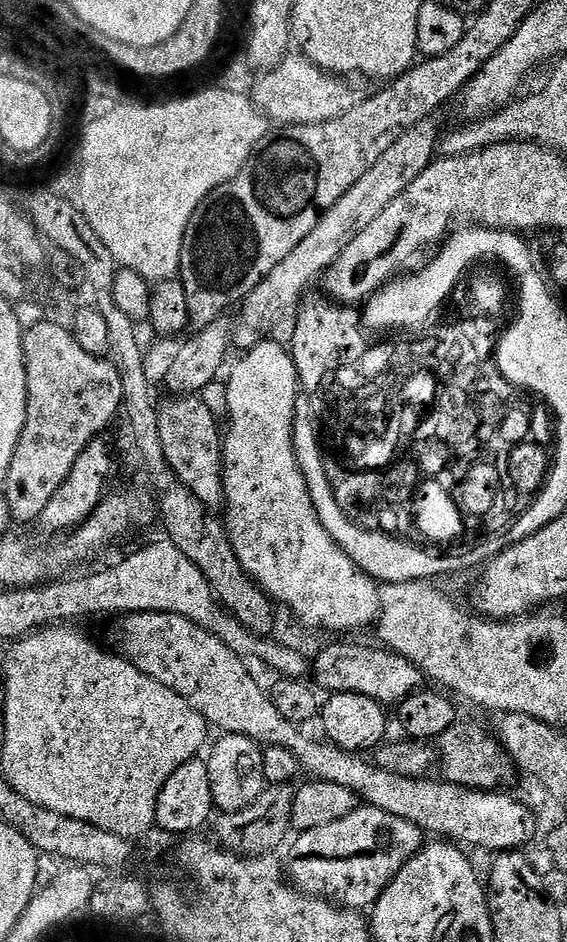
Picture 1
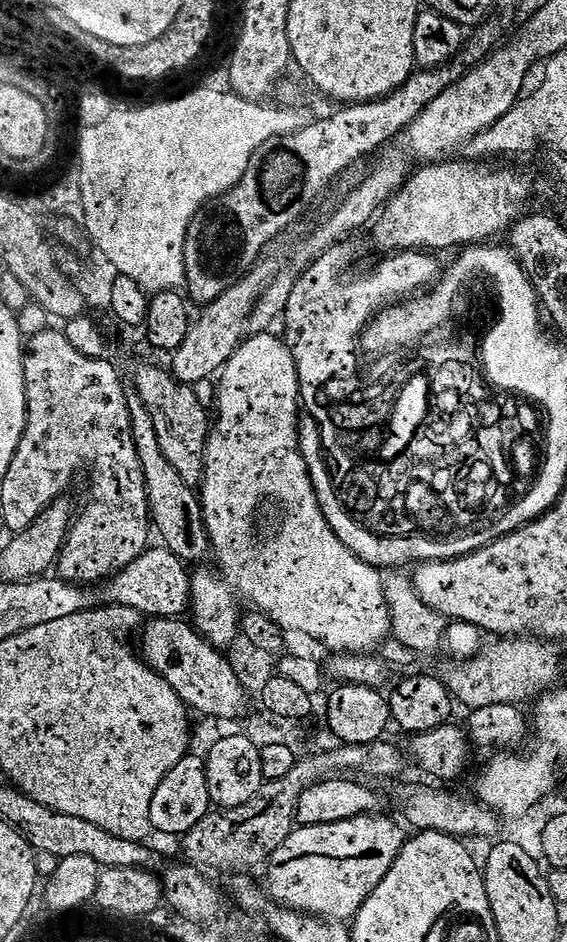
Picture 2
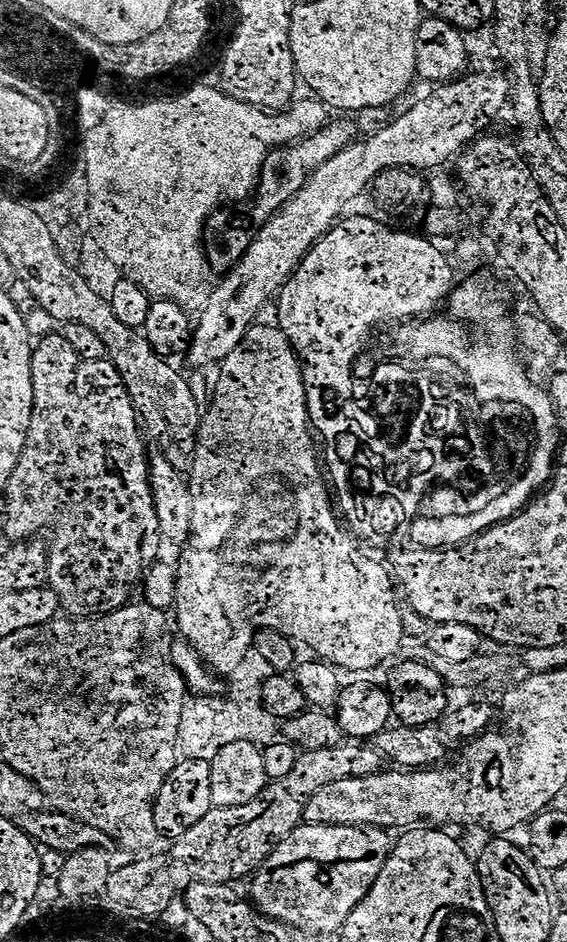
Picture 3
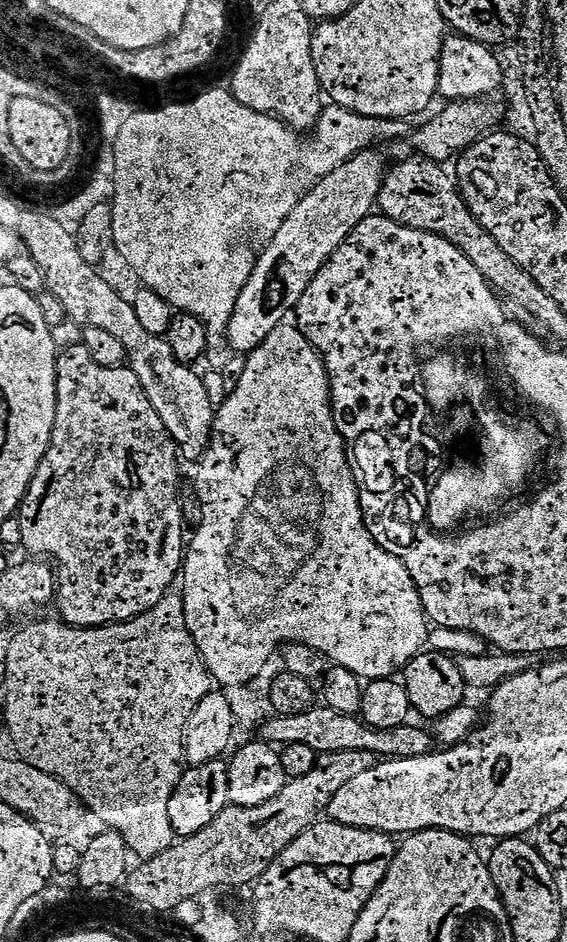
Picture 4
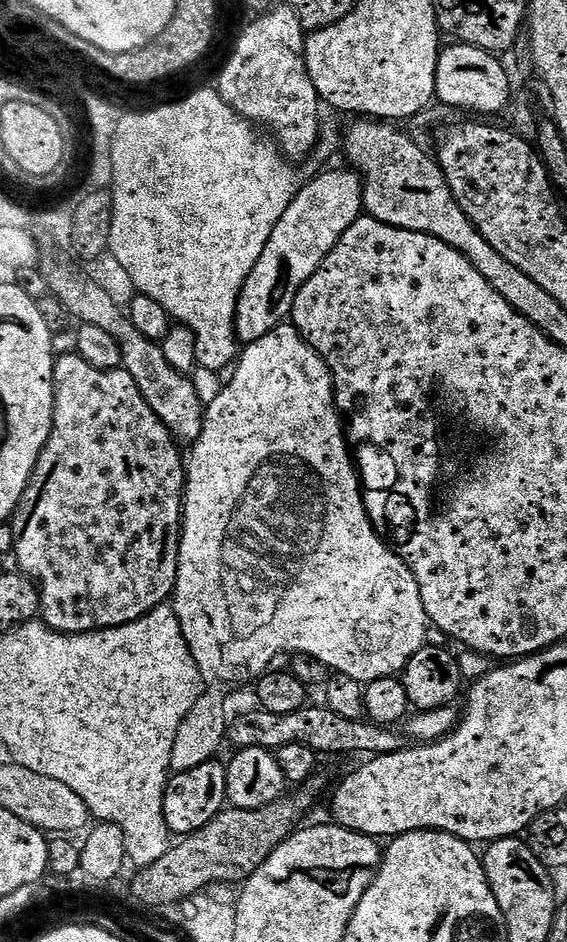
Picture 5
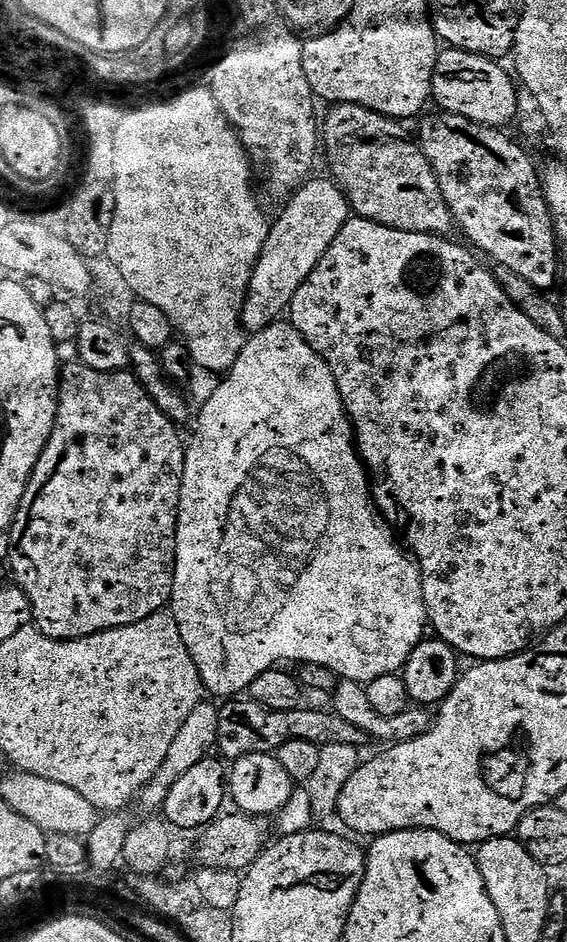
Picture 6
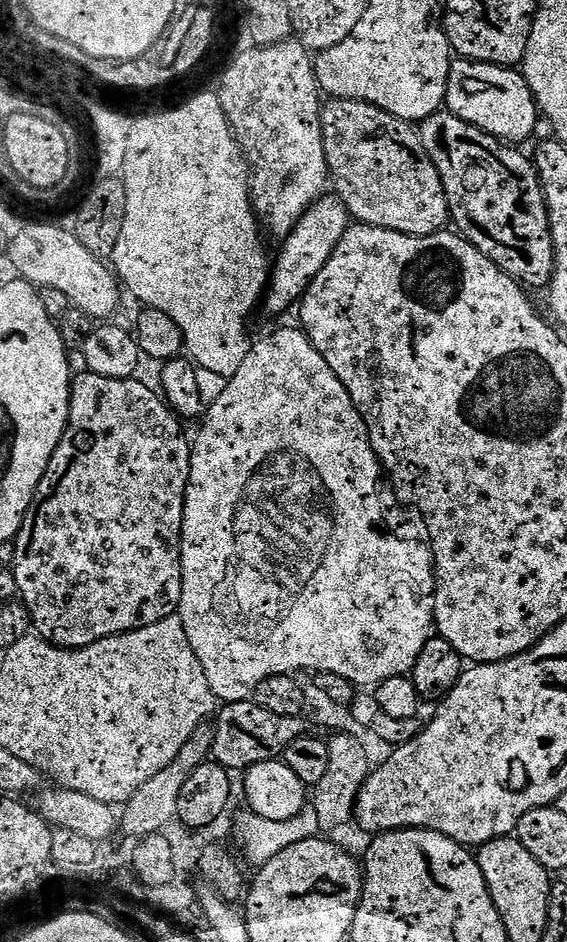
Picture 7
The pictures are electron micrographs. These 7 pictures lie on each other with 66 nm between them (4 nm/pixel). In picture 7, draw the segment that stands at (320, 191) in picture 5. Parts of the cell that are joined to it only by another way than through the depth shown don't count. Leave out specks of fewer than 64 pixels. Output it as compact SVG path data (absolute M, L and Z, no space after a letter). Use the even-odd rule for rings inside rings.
M320 198L309 207L297 224L291 229L288 241L280 248L276 256L276 265L270 268L270 279L266 284L266 295L262 300L265 308L272 316L280 316L292 303L303 297L308 290L308 285L331 258L333 250L350 227L350 217L347 208L339 199Z

